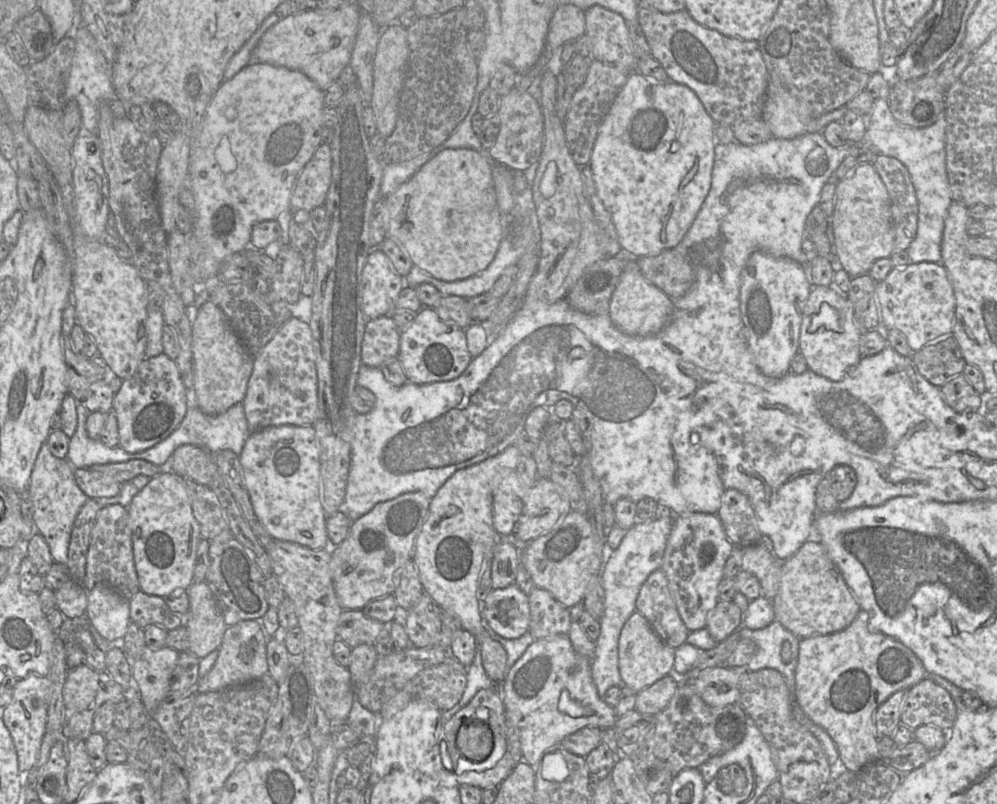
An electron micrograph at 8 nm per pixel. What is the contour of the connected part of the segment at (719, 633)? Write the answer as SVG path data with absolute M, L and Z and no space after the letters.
M719 601L708 613L706 629L720 643L742 627L743 612L733 601Z

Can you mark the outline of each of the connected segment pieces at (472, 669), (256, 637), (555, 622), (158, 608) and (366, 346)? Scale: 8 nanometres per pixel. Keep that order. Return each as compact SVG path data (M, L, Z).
M476 642L476 653L474 660L467 667L467 684L460 701L451 709L441 712L442 725L451 720L451 718L471 701L475 694L481 689L488 689L495 685L491 680L482 664L481 646Z
M244 620L229 626L219 647L219 656L212 669L197 684L197 693L217 692L258 679L268 673L267 642L273 637L265 634L259 620Z
M534 586L529 594L529 632L535 639L568 635L571 617L569 609L547 590Z
M141 590L130 600L130 619L142 629L158 625L170 631L183 625L183 617L174 613L162 597Z
M391 316L367 320L361 345L362 364L380 368L386 360L397 357L400 333Z

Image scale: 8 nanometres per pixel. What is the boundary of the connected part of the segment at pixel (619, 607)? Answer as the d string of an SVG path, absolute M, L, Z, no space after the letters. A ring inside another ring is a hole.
M670 515L660 519L636 521L627 530L619 546L608 551L608 559L601 574L601 584L604 590L604 613L600 619L600 634L595 641L594 656L591 660L593 681L598 695L603 699L606 691L612 686L622 689L626 686L621 679L618 663L618 643L621 630L636 610L636 599L642 584L647 577L661 567L667 540L672 530L675 516Z

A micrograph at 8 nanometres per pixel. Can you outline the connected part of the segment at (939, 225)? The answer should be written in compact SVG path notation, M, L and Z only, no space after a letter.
M890 86L883 87L880 96L874 99L872 110L866 116L867 130L864 137L856 142L875 147L878 155L898 159L907 168L918 204L917 230L907 248L910 263L941 261L941 242L944 221L951 204L951 190L946 172L946 118L941 114L937 121L925 128L903 125L895 120L889 108Z

